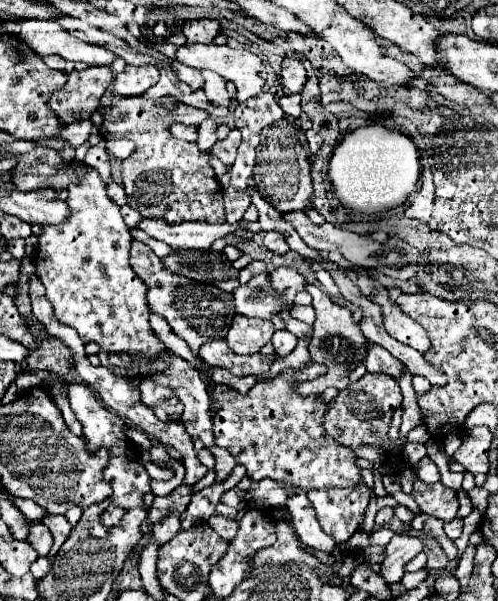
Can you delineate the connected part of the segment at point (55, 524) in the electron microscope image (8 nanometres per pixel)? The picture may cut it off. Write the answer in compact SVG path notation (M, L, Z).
M46 514L42 520L40 520L42 524L46 524L48 528L50 528L50 532L52 532L52 536L54 536L54 546L52 546L52 550L50 550L50 558L54 558L56 554L58 554L58 550L60 550L60 546L66 542L66 538L70 536L70 532L72 532L72 528L70 528L70 524L66 522L66 518L64 516L50 516L50 514Z

